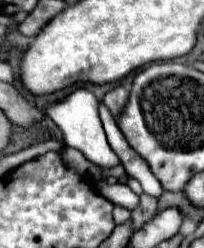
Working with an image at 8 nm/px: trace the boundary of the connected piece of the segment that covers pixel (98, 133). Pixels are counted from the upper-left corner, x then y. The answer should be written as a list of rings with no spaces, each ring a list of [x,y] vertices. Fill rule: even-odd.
[[[77,89],[69,97],[65,97],[61,103],[47,107],[47,113],[55,121],[55,125],[63,131],[63,141],[65,141],[67,147],[79,149],[91,163],[95,163],[99,167],[119,165],[119,157],[111,149],[107,137],[105,137],[101,119],[99,119],[99,101],[95,99],[95,95],[91,91]]]

